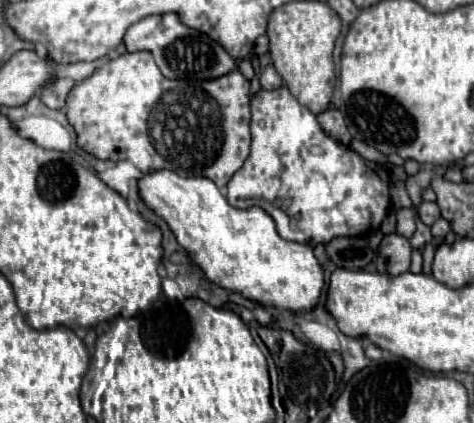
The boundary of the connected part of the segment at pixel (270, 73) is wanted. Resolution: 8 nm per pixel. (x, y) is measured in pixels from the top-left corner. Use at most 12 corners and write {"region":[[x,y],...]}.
{"region":[[267,64],[261,72],[261,88],[277,90],[283,80]]}

